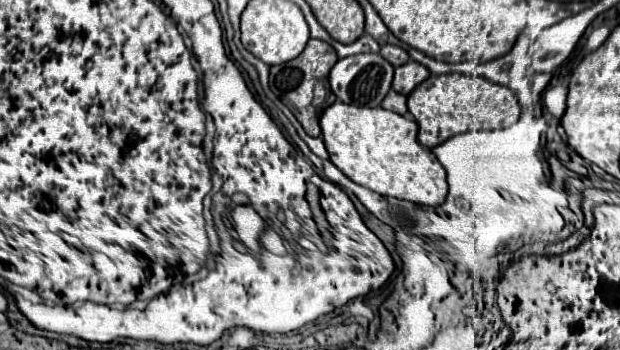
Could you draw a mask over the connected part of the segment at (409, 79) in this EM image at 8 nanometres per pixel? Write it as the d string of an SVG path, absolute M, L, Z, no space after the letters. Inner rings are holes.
M408 61L406 65L396 67L396 71L394 71L394 81L392 81L392 89L398 91L398 93L402 93L402 95L408 95L408 93L412 93L412 89L414 89L416 85L420 85L426 77L430 77L430 71L428 71L424 65L416 63L416 61Z

